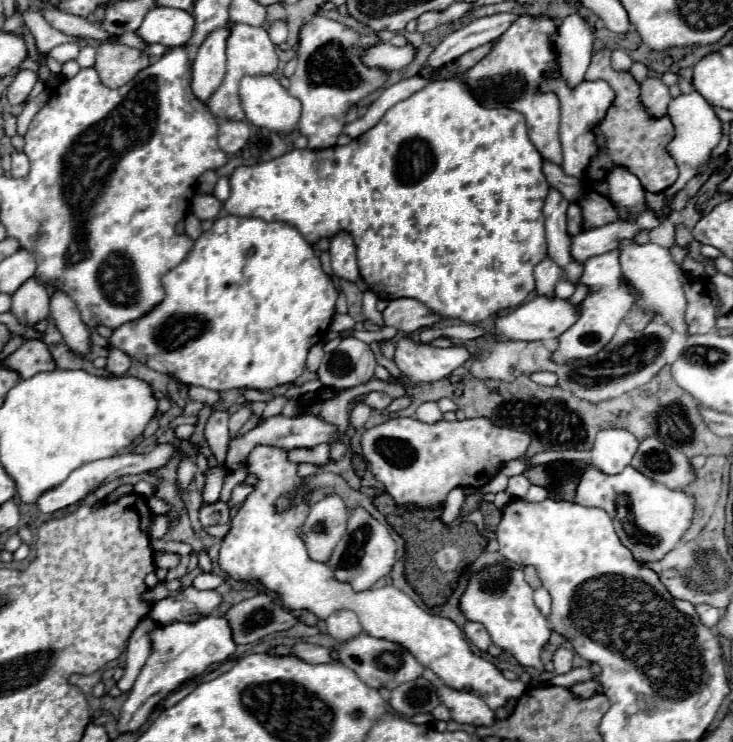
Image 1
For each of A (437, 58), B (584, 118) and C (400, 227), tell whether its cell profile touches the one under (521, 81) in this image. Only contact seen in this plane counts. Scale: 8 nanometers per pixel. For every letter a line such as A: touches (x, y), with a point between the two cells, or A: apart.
A: touches (506, 29)
B: touches (560, 110)
C: touches (505, 107)

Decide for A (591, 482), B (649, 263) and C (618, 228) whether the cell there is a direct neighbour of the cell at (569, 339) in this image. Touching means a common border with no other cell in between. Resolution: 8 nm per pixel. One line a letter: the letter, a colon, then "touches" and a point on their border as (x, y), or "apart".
A: apart
B: touches (621, 270)
C: touches (600, 253)

